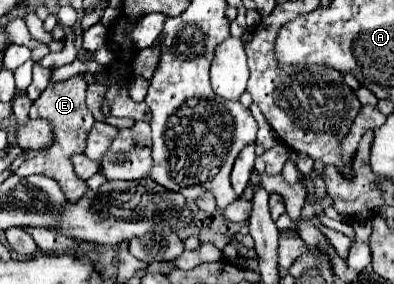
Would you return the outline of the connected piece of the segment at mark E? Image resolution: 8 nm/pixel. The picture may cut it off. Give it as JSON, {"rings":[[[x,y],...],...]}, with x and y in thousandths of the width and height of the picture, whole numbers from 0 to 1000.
{"rings":[[[195,261],[165,289],[124,289],[124,303],[104,324],[104,338],[84,359],[74,408],[79,415],[119,415],[135,451],[140,451],[140,493],[124,514],[124,528],[74,528],[74,556],[43,592],[43,613],[53,627],[66,627],[79,613],[109,613],[150,641],[160,662],[160,683],[170,690],[170,711],[190,718],[190,704],[211,697],[226,669],[221,641],[190,620],[190,599],[180,592],[180,549],[211,535],[221,514],[221,465],[236,451],[241,415],[216,373],[216,317],[221,317],[221,282],[216,268]]]}

